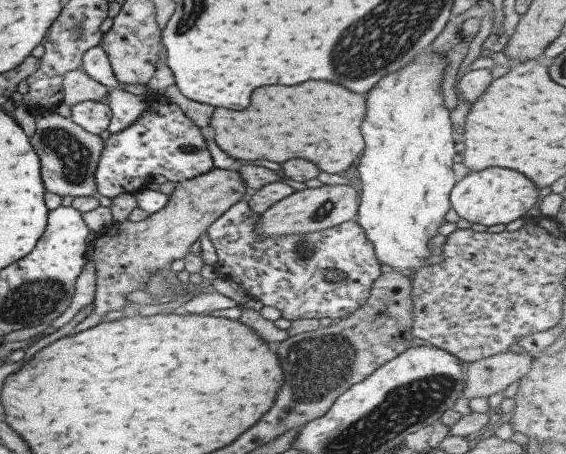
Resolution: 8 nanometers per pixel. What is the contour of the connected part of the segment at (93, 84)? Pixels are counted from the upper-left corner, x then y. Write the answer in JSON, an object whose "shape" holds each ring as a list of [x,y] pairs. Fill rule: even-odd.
{"shape":[[[71,70],[65,72],[62,80],[63,90],[61,99],[70,108],[79,102],[104,101],[107,96],[107,86],[99,84],[96,80],[89,78],[82,70]]]}

